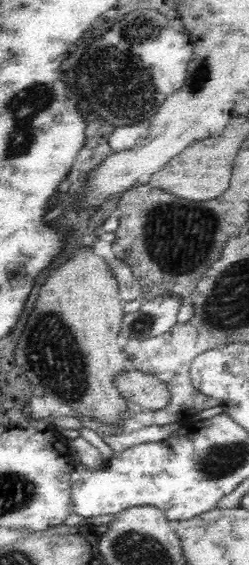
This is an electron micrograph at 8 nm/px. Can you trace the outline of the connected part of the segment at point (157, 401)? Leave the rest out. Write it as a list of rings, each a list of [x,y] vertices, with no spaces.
[[[130,368],[118,376],[117,387],[135,409],[157,412],[169,406],[171,390],[157,376]]]

